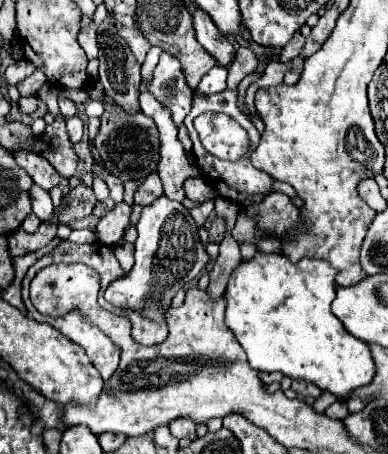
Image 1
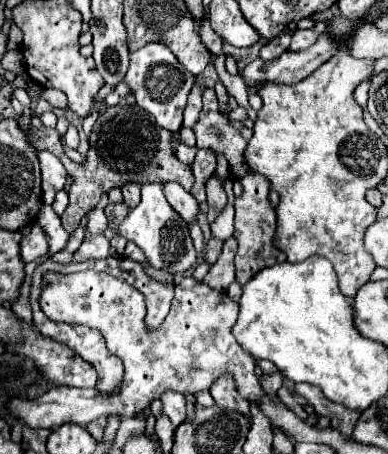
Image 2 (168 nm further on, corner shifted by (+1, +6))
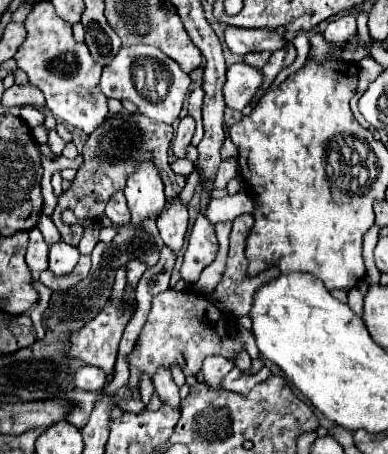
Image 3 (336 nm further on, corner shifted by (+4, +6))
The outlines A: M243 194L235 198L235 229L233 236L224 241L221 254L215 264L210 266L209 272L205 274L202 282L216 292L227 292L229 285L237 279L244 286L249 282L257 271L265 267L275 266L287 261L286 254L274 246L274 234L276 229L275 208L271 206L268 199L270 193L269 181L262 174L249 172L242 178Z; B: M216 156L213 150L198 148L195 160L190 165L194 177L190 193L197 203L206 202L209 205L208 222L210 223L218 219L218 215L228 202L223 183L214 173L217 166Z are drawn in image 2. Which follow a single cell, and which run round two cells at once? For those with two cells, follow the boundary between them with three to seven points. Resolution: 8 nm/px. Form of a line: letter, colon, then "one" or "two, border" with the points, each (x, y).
A: two, border (233, 236), (237, 243), (233, 258), (236, 278)
B: two, border (214, 173), (204, 182), (206, 201)

